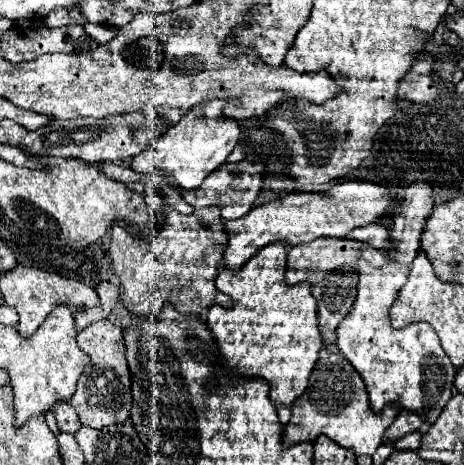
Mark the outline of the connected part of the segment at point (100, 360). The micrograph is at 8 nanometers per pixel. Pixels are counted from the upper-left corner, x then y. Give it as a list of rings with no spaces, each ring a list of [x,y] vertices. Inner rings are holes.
[[[100,320],[100,324],[92,324],[78,336],[78,346],[90,356],[90,364],[84,368],[80,376],[80,384],[70,400],[74,406],[82,426],[104,428],[110,424],[122,424],[130,416],[132,394],[130,394],[130,370],[126,364],[126,346],[122,338],[122,330],[114,326],[110,320]]]

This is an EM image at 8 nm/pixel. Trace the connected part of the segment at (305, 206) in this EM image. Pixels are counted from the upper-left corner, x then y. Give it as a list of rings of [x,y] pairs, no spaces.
[[[338,182],[324,192],[296,192],[280,200],[252,208],[246,216],[224,222],[228,242],[224,248],[224,266],[230,270],[242,268],[260,248],[284,242],[296,246],[302,242],[312,242],[316,238],[342,238],[358,226],[368,226],[376,222],[390,204],[388,186],[372,182]]]

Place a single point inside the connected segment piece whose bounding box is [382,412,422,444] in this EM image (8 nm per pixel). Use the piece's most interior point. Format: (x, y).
(404, 424)

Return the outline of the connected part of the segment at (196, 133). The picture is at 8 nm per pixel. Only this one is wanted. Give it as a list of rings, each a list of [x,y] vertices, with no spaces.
[[[212,100],[206,106],[192,110],[178,124],[170,126],[164,136],[160,136],[154,144],[150,144],[144,152],[130,160],[130,168],[142,174],[166,172],[176,180],[180,188],[194,190],[210,172],[214,172],[222,162],[226,162],[228,154],[240,140],[240,132],[242,130],[236,120],[220,116],[220,100]]]

